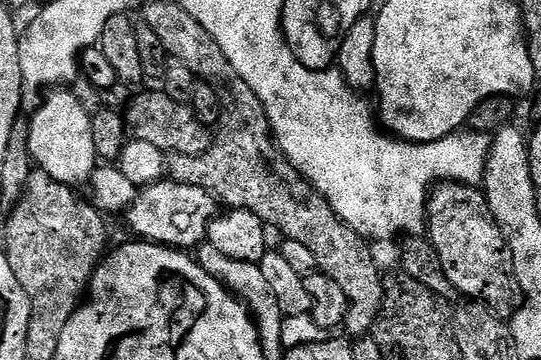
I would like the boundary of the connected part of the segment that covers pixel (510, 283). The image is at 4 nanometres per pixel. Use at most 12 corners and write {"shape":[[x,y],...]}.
{"shape":[[441,182],[425,234],[467,300],[510,320],[515,257],[479,186]]}

